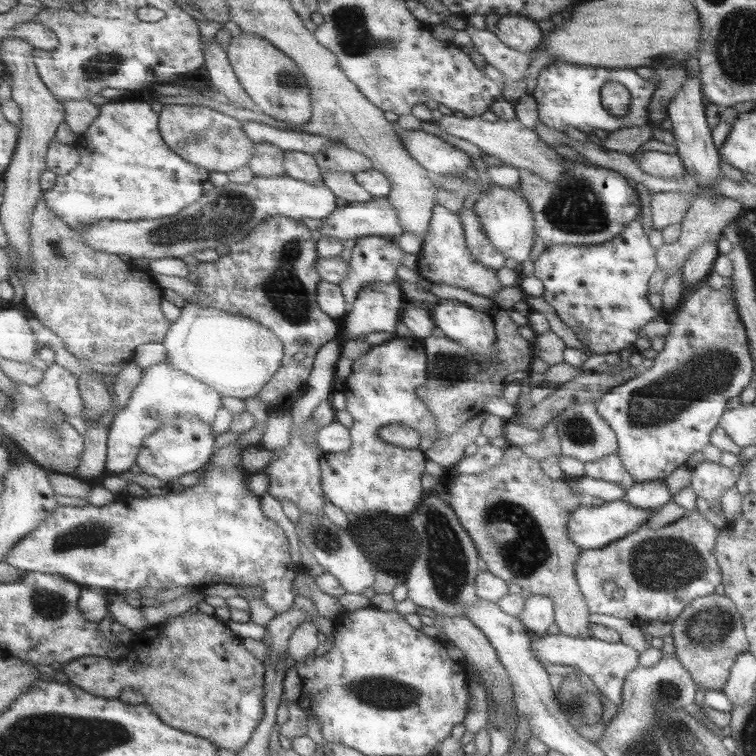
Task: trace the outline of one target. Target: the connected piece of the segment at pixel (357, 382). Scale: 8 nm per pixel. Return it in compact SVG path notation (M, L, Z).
M394 337L390 341L386 341L381 343L380 345L373 346L368 352L364 355L360 356L353 365L352 373L346 378L344 383L345 386L345 397L347 400L347 410L349 414L354 418L353 426L350 430L352 435L352 445L346 452L339 453L326 453L321 458L321 469L322 469L322 488L325 490L325 494L333 504L339 506L339 508L343 509L345 512L353 512L353 514L365 514L365 512L371 512L371 510L385 510L385 512L391 512L391 514L397 514L397 516L407 516L407 514L411 514L415 508L417 508L417 504L423 500L423 494L425 494L426 490L423 489L422 477L425 474L425 464L427 464L427 456L425 455L425 451L419 449L407 449L401 446L393 446L387 442L384 442L379 435L379 432L384 428L391 424L405 424L406 426L411 426L415 428L420 434L422 438L431 437L436 433L442 436L441 433L438 432L438 429L435 425L436 417L432 416L428 405L424 404L424 400L419 399L417 395L417 389L425 386L425 383L429 381L429 358L427 354L427 350L424 345L424 339L419 339L418 337Z

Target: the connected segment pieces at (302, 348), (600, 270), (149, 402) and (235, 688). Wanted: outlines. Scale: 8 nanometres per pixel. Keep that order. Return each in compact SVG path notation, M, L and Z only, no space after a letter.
M277 215L261 223L242 241L230 245L229 253L219 261L190 266L193 280L203 292L191 302L258 320L284 342L281 368L256 395L269 413L290 412L294 408L295 402L304 396L321 347L343 338L340 319L329 316L320 306L319 282L323 278L317 270L317 243L315 234L301 221Z
M637 218L623 225L623 229L611 240L598 245L553 244L535 259L533 276L543 285L540 296L555 310L555 314L575 334L577 340L591 352L598 355L608 352L618 353L621 349L633 344L639 329L653 318L659 317L647 301L647 284L649 277L655 272L654 249L645 235L641 222Z
M169 359L146 368L142 372L141 382L134 388L128 403L117 414L112 425L108 441L108 474L121 475L131 470L130 466L138 462L144 441L167 424L176 424L177 417L199 417L212 424L224 407L224 398L213 387L193 377L193 375L175 369Z
M183 613L172 617L159 626L136 633L137 638L129 645L129 654L123 659L102 656L84 656L62 666L67 677L80 688L91 694L118 699L123 690L141 692L145 703L153 708L155 714L173 728L197 734L215 742L219 749L239 752L251 740L257 726L266 713L265 684L267 668L265 662L257 660L243 644L243 640L227 622L218 620L215 615L204 613Z

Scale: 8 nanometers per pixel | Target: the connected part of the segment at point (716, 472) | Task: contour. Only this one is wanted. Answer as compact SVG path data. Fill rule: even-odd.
M703 461L697 464L692 468L691 479L690 489L708 504L720 499L725 489L733 488L736 484L731 468L725 468L715 462Z

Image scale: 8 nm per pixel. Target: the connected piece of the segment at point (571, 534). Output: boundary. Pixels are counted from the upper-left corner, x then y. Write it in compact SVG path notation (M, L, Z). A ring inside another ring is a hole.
M622 498L603 502L599 506L583 503L569 515L566 534L568 535L568 540L581 551L601 549L634 532L639 525L646 524L647 517L651 513L653 513L653 509L635 508L635 506L631 506L629 502L625 502Z

